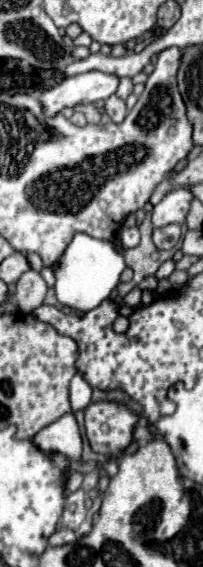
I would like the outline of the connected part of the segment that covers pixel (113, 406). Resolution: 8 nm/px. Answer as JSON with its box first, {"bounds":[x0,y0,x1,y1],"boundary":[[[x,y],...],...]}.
{"bounds":[86,401,138,455],"boundary":[[[106,401],[90,403],[86,407],[86,435],[88,435],[90,447],[96,453],[120,455],[132,443],[132,429],[134,429],[136,421],[138,421],[138,417],[134,413],[130,413],[122,403],[106,403]]]}

